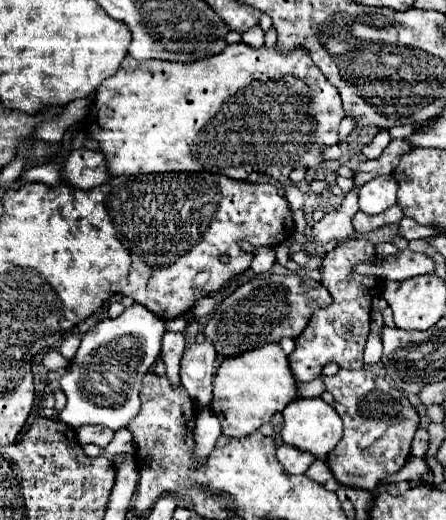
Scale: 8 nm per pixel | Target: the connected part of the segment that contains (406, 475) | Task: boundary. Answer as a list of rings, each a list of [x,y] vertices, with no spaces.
[[[411,456],[409,458],[409,462],[397,472],[397,474],[393,474],[393,476],[389,476],[383,484],[391,484],[391,482],[403,482],[403,480],[415,480],[415,482],[419,482],[419,480],[423,480],[425,476],[427,476],[427,472],[429,470],[425,470],[425,468],[429,468],[429,466],[425,466],[427,462],[425,462],[425,458],[415,458],[415,456]]]

